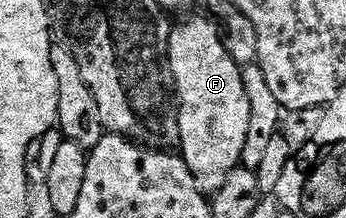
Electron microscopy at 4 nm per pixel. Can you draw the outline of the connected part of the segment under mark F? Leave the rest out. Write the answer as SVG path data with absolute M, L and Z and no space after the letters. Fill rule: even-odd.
M199 16L168 33L168 66L172 72L172 84L178 106L178 153L194 175L194 183L201 193L211 195L219 191L222 183L226 183L226 175L241 168L242 151L246 147L246 135L250 131L250 99L246 99L241 66L236 65L234 59L230 59L215 24L207 16Z

